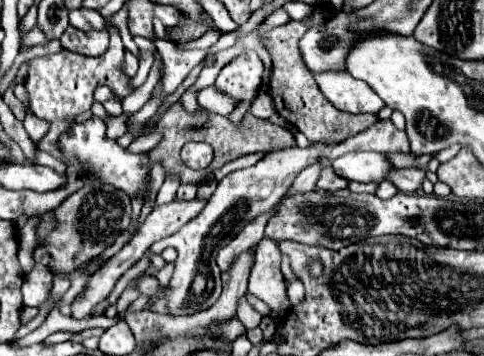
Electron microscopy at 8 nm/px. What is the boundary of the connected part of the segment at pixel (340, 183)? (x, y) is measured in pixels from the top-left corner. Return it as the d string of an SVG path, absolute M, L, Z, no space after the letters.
M327 148L326 151L321 153L321 158L317 159L317 163L322 165L321 178L317 182L315 188L319 190L329 190L329 192L337 192L341 188L347 188L349 182L345 182L345 178L337 178L337 174L333 174L333 168L327 160L327 156L331 152L331 148Z

